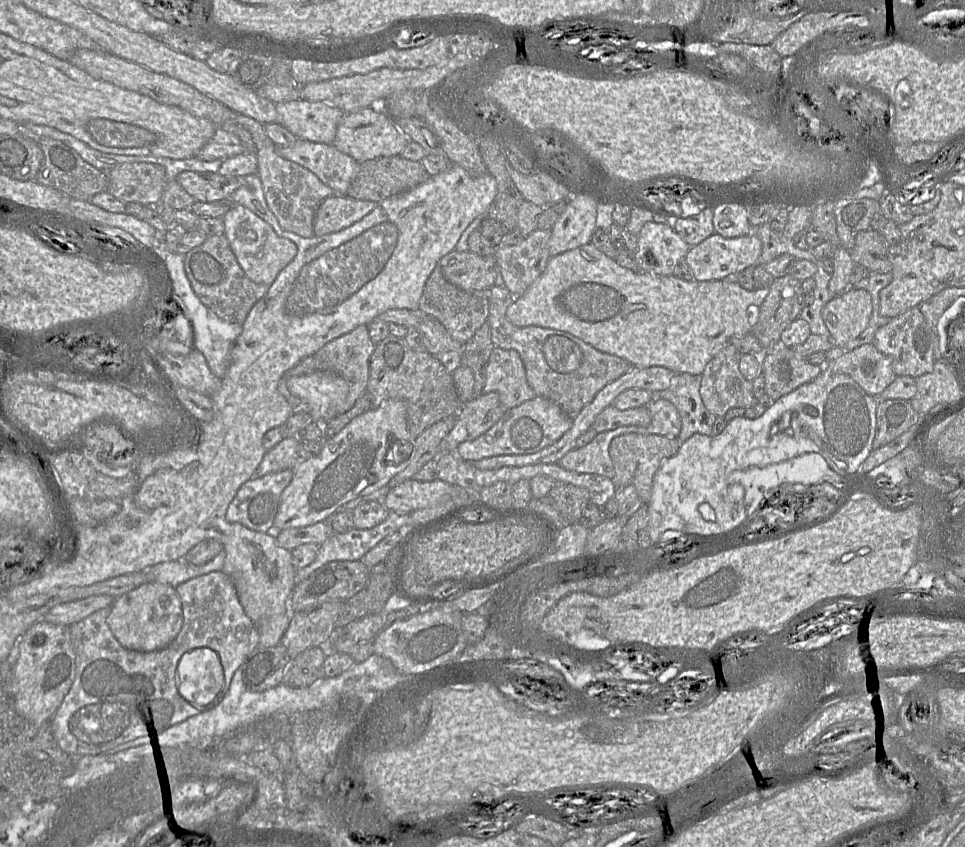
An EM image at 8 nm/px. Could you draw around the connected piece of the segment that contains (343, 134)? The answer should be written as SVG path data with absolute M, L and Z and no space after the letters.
M367 107L345 113L339 122L333 145L358 163L380 157L397 156L411 142L410 136L399 129L396 122L378 107Z

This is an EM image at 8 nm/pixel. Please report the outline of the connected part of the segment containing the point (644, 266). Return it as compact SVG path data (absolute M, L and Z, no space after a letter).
M671 220L665 223L647 222L641 228L638 237L638 247L635 260L640 272L650 272L656 275L673 275L677 263L685 258L690 246L672 228Z

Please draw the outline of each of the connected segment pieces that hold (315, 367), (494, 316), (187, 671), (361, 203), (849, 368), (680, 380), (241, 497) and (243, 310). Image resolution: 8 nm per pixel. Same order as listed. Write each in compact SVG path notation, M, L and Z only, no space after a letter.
M367 325L355 328L340 337L337 337L326 343L317 352L307 356L299 361L294 367L287 370L278 382L278 390L287 400L293 413L310 413L310 406L294 396L287 387L287 381L293 376L309 374L317 371L333 372L344 378L349 384L348 395L340 408L338 414L348 411L356 402L356 400L367 391L367 385L370 372L370 358L375 349L376 344L373 343L369 336Z
M503 285L491 288L487 322L495 347L513 349L520 355L529 386L537 397L555 402L570 417L576 417L608 384L628 373L633 367L616 355L602 352L568 332L539 326L517 327L506 316L515 297Z
M213 571L187 580L174 588L180 598L183 612L181 629L175 639L166 647L150 652L139 652L123 647L111 632L107 617L111 607L102 608L83 620L70 625L70 634L76 652L76 674L68 693L50 719L52 734L57 746L73 757L98 755L109 749L136 739L154 739L168 732L176 724L189 717L198 715L215 707L229 689L235 671L241 666L245 658L259 645L259 632L252 620L246 615L239 601L238 593L231 579L223 571Z
M332 195L324 199L316 210L314 235L319 237L348 228L368 215L377 205L374 201Z
M865 344L852 351L830 351L830 358L822 367L835 374L846 374L853 378L867 394L879 397L897 378L893 371L893 358L881 352L874 344Z
M675 373L667 389L653 393L654 397L668 400L677 408L682 421L677 437L681 444L695 433L712 434L717 416L702 401L701 381L702 374Z
M285 469L246 481L230 503L226 512L226 520L231 523L240 523L253 531L272 533L281 494L291 482L293 474L293 469Z
M224 234L208 236L203 244L191 249L185 255L184 268L201 302L230 323L243 324L254 304L266 295L270 287L255 283L245 275Z

